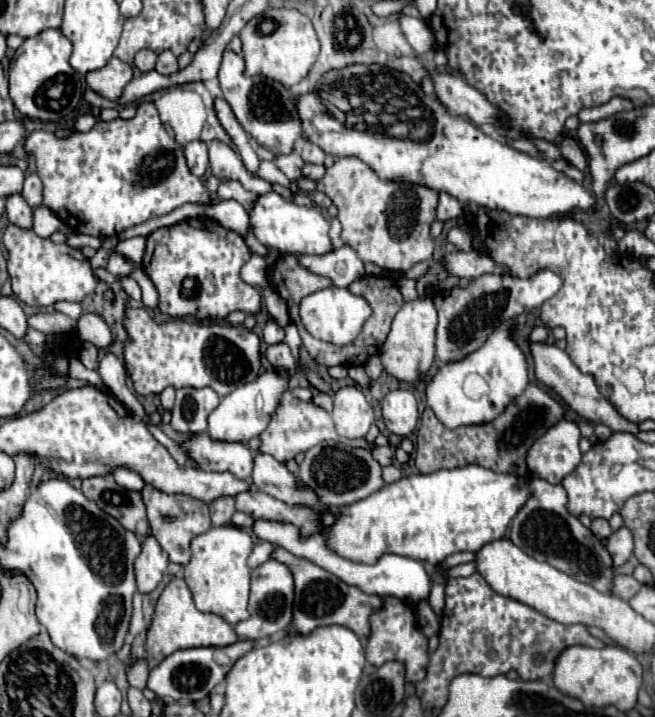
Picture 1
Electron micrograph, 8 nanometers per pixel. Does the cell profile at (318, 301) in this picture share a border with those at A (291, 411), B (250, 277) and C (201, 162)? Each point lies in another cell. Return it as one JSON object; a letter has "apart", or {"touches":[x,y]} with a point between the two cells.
{"A":"apart","B":"apart","C":"apart"}

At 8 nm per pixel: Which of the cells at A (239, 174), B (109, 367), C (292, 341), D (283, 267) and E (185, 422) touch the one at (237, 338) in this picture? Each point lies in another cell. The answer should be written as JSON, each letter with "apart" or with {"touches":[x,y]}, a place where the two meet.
{"A":"apart","B":{"touches":[123,365]},"C":"apart","D":"apart","E":{"touches":[201,387]}}

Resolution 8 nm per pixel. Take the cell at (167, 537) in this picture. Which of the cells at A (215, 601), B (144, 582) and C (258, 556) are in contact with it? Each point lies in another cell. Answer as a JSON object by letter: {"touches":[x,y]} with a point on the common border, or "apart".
{"A":{"touches":[194,537]},"B":{"touches":[157,542]},"C":"apart"}

